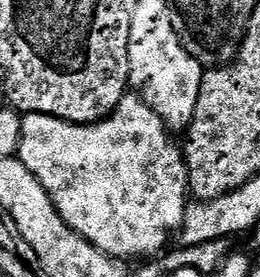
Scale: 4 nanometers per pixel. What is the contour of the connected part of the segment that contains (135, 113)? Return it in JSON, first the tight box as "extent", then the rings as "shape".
{"extent":[18,95,190,259],"shape":[[[125,95],[122,103],[107,117],[105,121],[96,121],[93,125],[75,125],[69,121],[63,121],[50,115],[41,113],[30,113],[23,118],[22,139],[20,140],[20,151],[18,159],[24,164],[32,174],[42,183],[42,187],[50,195],[56,205],[56,210],[60,212],[64,221],[75,233],[82,235],[98,251],[102,251],[107,257],[117,259],[129,259],[128,257],[155,258],[165,252],[164,244],[168,241],[168,236],[175,234],[184,227],[184,213],[190,204],[190,190],[188,187],[188,165],[184,162],[184,150],[179,144],[175,145],[173,134],[164,125],[164,120],[152,110],[143,97],[139,95]]]}

